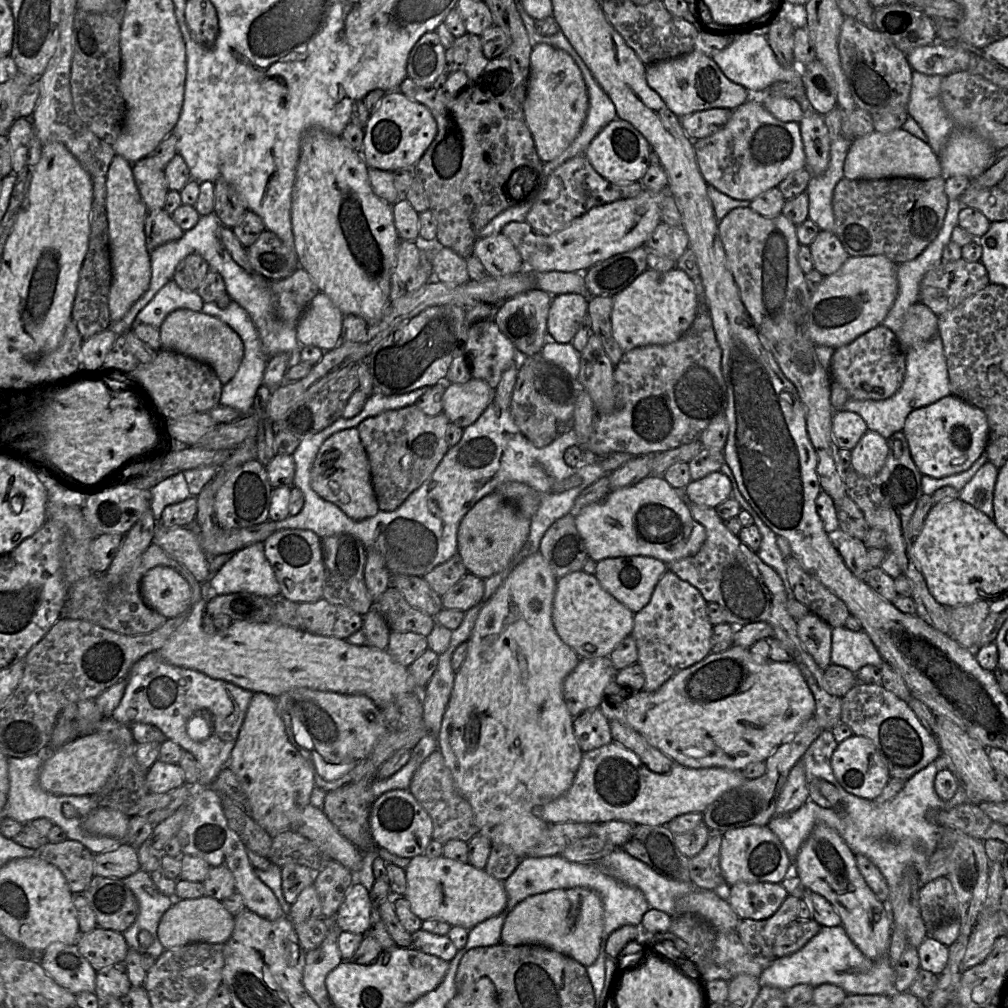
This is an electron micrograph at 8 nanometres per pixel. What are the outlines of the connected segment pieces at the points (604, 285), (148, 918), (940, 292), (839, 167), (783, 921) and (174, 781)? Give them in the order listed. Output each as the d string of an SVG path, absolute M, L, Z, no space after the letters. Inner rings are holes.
M645 245L611 256L585 271L584 281L590 297L613 296L647 269Z
M139 869L136 873L122 879L137 899L139 911L134 923L123 932L130 949L146 953L158 959L166 950L161 944L157 931L164 913L173 905L176 898L163 894L152 881L150 874ZM146 930L152 936L149 946L142 946L138 935Z
M963 258L955 261L942 260L922 278L919 289L919 301L938 316L956 307L988 284L988 272L981 261L971 262Z
M843 135L839 136L835 141L832 141L827 169L821 175L812 175L806 188L809 198L808 218L815 222L820 230L827 230L835 233L835 220L832 209L833 192L836 184L844 178L844 162L852 141L853 140Z
M789 895L779 909L764 920L740 919L737 933L754 960L763 967L775 959L773 944L778 933L798 919L800 899Z
M157 760L147 771L148 793L166 793L185 783L184 772L178 764L168 764Z

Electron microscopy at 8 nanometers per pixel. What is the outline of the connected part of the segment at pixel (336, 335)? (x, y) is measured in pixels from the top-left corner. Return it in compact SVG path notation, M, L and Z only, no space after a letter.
M319 291L297 322L297 340L302 346L332 350L341 342L342 320L340 309Z

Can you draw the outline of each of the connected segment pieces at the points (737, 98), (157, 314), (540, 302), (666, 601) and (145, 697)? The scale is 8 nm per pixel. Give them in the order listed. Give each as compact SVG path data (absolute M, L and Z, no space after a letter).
M697 51L646 66L646 82L679 118L715 108L734 110L753 98L744 87L730 81L711 57Z
M172 279L160 289L155 297L137 314L134 324L148 324L160 328L164 319L176 309L200 312L203 300L197 291L182 290Z
M531 289L503 302L493 318L500 332L513 344L520 357L541 351L547 341L547 316L553 296L541 289Z
M667 569L655 586L649 603L634 613L631 636L637 647L637 663L645 676L643 690L657 691L679 671L708 656L712 628L707 602L700 591Z
M156 651L144 656L130 670L125 693L113 711L112 717L128 726L142 722L158 727L168 740L177 743L197 759L201 770L199 786L212 786L221 769L228 766L253 695L254 692L231 682L211 678L196 670L172 665L161 658Z

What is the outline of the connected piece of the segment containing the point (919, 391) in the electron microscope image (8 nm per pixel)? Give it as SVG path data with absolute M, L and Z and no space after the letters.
M939 334L930 340L906 350L906 369L900 388L883 400L857 400L849 398L843 410L856 412L865 420L868 429L888 439L901 431L907 416L915 409L930 405L950 395L949 375L943 342Z

